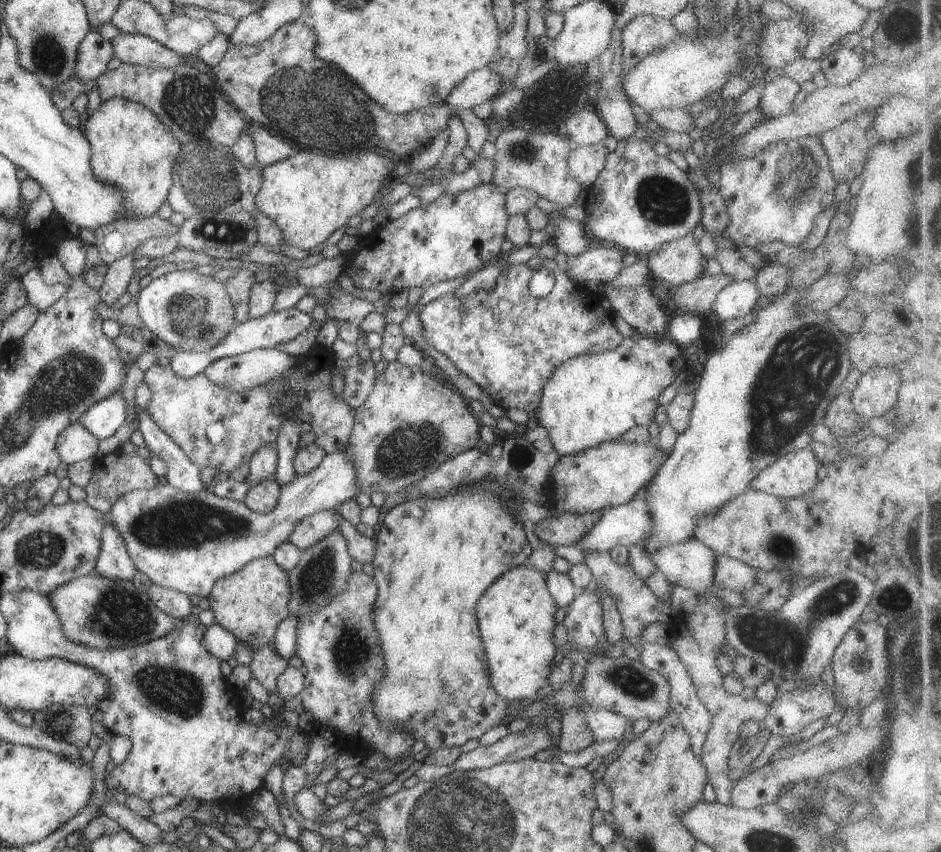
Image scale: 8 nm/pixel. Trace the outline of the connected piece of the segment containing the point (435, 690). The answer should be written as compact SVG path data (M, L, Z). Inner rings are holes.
M468 486L468 488L458 488L458 496L456 496L456 492L452 492L442 498L428 498L428 496L418 496L414 500L408 498L406 502L394 506L384 516L384 522L382 522L375 542L377 555L374 556L372 564L374 567L373 578L378 587L378 598L374 602L372 618L374 618L374 626L376 626L376 632L380 634L380 642L382 642L382 652L384 652L384 660L386 660L386 678L382 680L382 684L376 686L376 690L372 694L372 708L384 728L388 728L388 730L404 728L406 732L410 732L414 736L414 740L422 740L425 746L431 750L451 746L460 747L472 738L480 739L487 730L503 724L504 718L509 714L509 702L502 696L498 696L496 690L488 684L484 642L482 642L480 630L476 624L476 605L478 598L484 594L484 590L490 584L511 568L524 565L533 550L526 537L524 525L516 522L502 499L496 498L496 494L490 491L488 488L482 490L478 486Z

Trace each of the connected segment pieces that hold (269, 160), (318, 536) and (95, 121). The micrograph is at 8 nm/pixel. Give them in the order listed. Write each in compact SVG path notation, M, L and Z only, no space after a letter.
M247 123L243 132L248 132L254 140L256 160L260 168L282 162L294 154L294 146L290 146L282 137L276 136L262 126Z
M334 509L316 512L308 518L302 518L290 537L292 544L295 544L301 551L312 548L314 544L318 544L320 540L324 540L328 534L332 534L334 530L338 530L338 515Z
M115 97L102 103L86 122L85 138L90 146L89 162L93 176L97 182L117 189L121 195L121 214L126 219L148 219L157 214L160 207L167 201L168 192L171 192L174 164L181 145L170 132L167 132L156 116L139 103Z

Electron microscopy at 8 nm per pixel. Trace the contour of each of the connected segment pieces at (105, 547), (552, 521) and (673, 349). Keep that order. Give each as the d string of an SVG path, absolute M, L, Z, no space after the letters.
M107 522L101 540L99 558L92 574L114 581L132 581L138 578L135 576L139 572L126 551L125 543L110 522Z
M594 511L582 514L552 515L542 518L536 524L535 534L544 543L556 546L575 546L582 536L586 536L604 511Z
M633 333L622 339L616 348L590 356L574 356L556 366L556 372L546 384L537 409L539 423L548 430L553 456L578 454L602 442L616 441L633 426L648 426L656 416L660 394L684 369L685 359L682 353L682 346L666 338L650 338Z

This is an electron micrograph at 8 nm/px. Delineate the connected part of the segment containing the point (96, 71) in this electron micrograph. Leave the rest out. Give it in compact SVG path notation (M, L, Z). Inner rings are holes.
M90 30L78 48L76 76L82 81L95 80L107 69L114 57L112 40Z

